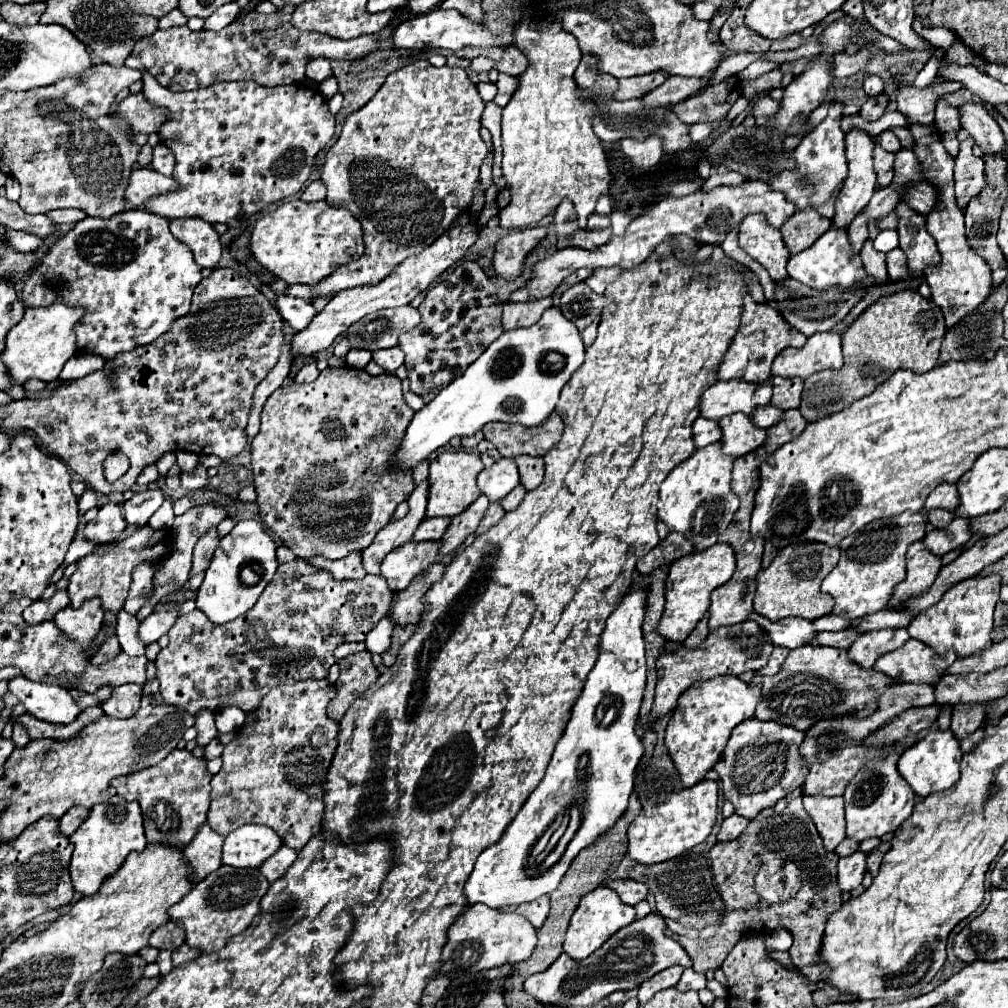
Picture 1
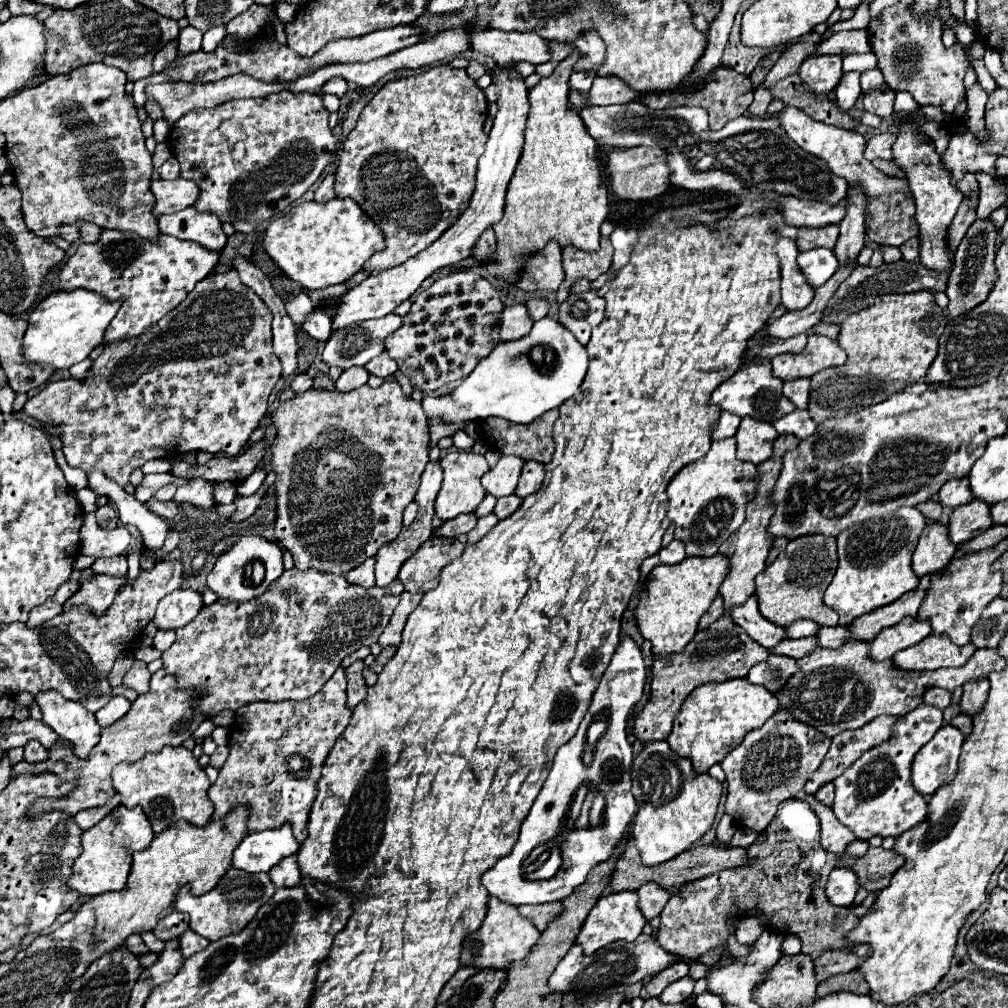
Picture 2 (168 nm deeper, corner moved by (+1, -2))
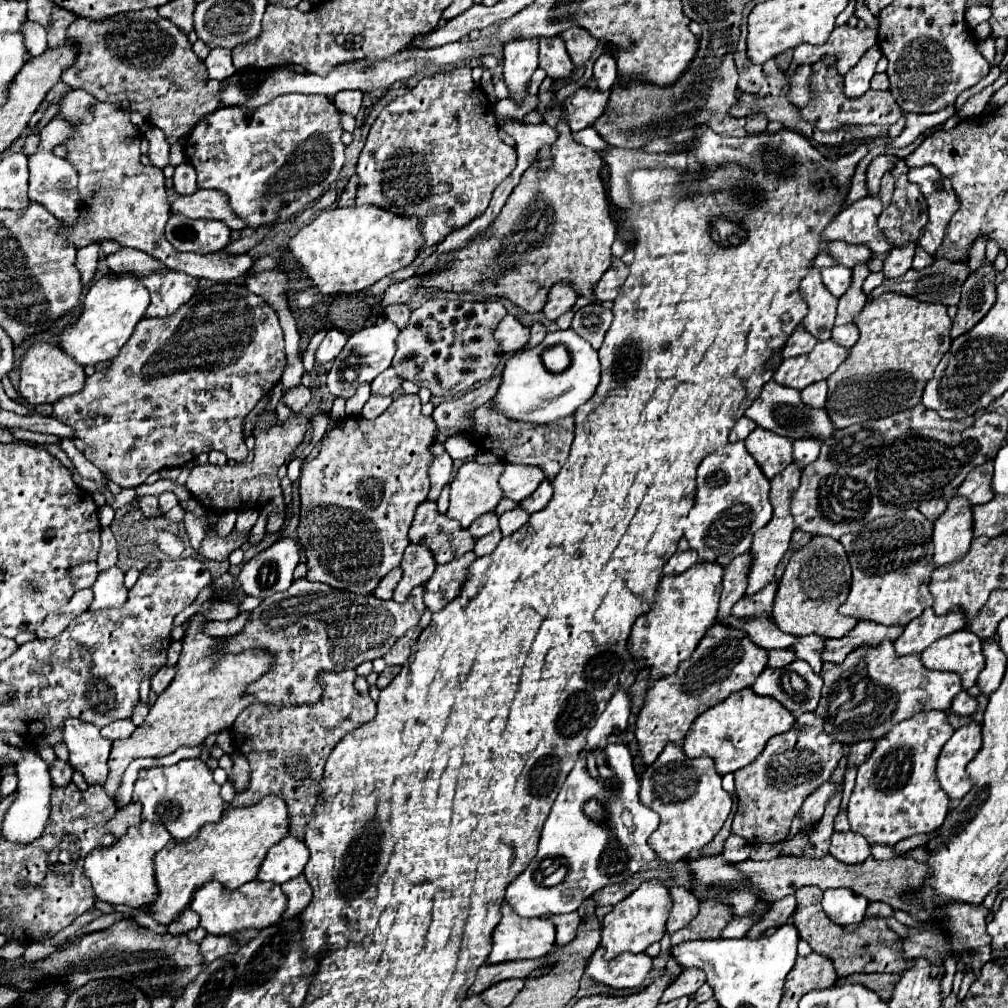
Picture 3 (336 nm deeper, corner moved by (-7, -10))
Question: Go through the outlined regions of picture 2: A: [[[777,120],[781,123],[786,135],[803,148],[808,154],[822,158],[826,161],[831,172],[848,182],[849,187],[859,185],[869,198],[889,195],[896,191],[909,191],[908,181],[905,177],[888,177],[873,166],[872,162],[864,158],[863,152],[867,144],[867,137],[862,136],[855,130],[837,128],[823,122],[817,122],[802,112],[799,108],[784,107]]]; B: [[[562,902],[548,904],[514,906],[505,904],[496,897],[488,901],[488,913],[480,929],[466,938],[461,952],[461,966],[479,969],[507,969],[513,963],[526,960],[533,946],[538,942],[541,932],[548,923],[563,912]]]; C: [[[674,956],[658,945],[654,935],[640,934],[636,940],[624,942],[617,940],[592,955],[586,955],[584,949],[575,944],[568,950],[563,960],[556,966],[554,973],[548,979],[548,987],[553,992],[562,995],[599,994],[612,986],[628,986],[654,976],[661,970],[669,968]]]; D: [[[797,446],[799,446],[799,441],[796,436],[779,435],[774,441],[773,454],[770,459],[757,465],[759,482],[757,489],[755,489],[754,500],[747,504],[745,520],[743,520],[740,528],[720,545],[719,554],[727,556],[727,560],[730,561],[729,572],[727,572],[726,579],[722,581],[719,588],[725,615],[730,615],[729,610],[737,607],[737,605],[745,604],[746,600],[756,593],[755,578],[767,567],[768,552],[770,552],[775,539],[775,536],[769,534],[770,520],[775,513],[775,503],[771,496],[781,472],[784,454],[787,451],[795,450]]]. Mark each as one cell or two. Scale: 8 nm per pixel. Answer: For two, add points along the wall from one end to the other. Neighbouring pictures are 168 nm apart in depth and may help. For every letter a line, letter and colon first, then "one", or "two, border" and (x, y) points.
A: one
B: two, border (517, 906), (517, 909), (535, 925), (540, 933)
C: one
D: one

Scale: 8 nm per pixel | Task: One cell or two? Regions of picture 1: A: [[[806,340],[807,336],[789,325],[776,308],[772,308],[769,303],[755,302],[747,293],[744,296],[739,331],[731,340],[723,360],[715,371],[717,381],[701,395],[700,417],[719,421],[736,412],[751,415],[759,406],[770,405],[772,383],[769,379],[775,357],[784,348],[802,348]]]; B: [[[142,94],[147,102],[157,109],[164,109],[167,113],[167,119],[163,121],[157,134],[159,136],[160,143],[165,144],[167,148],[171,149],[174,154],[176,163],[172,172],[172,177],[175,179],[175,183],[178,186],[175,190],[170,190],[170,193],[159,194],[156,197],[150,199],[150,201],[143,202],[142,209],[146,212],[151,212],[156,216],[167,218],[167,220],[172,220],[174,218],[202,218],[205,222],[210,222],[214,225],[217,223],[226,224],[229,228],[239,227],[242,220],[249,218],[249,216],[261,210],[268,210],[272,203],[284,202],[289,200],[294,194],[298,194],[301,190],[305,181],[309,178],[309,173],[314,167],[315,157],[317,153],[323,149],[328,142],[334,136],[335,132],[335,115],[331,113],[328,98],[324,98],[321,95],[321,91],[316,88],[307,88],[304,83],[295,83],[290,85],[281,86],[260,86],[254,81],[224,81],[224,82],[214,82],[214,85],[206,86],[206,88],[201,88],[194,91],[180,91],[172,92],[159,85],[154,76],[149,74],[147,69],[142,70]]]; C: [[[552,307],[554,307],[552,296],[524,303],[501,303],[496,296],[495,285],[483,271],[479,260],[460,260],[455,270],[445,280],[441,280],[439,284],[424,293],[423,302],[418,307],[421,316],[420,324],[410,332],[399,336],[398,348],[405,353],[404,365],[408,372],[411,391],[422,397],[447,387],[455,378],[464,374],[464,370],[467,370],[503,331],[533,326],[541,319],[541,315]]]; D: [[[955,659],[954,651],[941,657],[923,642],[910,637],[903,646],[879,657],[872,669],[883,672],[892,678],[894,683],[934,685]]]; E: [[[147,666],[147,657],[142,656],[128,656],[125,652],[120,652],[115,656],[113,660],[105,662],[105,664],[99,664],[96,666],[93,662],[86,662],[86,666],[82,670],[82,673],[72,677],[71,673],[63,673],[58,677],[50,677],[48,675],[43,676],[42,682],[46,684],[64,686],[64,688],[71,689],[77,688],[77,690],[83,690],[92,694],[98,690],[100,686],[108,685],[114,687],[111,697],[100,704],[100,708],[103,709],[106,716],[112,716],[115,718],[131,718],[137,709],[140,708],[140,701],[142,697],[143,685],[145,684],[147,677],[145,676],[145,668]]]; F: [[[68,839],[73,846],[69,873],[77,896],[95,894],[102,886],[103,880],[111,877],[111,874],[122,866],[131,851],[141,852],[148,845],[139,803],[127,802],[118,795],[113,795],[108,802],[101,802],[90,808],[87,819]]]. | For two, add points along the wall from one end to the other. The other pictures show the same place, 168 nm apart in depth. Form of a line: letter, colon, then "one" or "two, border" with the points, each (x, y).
A: two, border (768, 380), (763, 382), (737, 379), (717, 381)
B: one
C: two, border (504, 303), (501, 312), (501, 322), (504, 330)
D: one
E: two, border (142, 685), (130, 682), (114, 687)
F: one

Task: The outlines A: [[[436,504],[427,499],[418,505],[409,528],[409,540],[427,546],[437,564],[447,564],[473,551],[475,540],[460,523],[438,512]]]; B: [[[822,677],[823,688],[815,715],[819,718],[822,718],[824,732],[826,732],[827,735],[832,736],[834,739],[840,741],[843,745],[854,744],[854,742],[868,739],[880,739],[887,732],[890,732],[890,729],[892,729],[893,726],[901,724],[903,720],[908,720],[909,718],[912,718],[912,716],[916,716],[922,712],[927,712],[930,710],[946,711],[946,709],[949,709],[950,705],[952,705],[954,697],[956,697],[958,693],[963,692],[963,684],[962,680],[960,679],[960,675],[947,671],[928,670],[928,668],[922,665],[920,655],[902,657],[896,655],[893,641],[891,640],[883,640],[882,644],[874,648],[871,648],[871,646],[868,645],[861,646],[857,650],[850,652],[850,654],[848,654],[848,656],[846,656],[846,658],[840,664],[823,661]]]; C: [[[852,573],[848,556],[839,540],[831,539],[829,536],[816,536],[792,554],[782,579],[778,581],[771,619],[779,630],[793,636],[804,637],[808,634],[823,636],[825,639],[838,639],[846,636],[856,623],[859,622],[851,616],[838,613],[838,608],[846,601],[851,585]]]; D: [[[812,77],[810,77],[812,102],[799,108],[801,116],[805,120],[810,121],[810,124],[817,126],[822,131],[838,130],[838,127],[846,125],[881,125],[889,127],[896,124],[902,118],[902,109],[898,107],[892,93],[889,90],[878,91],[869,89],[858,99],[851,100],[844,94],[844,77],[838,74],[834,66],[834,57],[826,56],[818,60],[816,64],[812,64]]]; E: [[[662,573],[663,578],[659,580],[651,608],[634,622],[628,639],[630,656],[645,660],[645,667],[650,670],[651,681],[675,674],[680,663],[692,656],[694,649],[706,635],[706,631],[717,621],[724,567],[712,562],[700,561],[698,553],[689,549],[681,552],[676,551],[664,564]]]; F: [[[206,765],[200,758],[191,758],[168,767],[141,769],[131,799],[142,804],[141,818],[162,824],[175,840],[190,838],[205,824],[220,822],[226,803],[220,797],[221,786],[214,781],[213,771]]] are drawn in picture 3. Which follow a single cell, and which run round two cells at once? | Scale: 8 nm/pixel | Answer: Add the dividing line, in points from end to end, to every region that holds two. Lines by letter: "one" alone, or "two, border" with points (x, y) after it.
A: one
B: one
C: one
D: one
E: two, border (701, 561), (690, 565), (680, 573), (663, 575)
F: one

